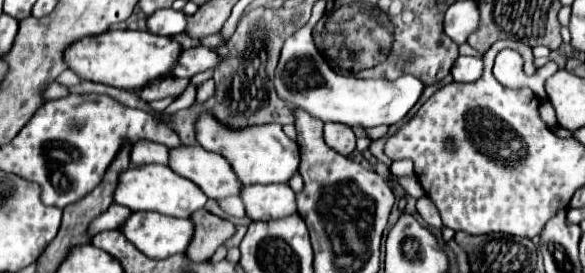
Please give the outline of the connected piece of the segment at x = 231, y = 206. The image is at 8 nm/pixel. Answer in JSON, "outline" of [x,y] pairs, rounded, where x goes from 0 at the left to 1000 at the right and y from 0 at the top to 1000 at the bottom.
{"outline":[[[407,718],[383,725],[383,733],[376,733],[373,747],[376,747],[376,762],[379,762],[386,784],[393,784],[393,791],[403,791],[403,799],[414,799],[414,791],[421,791],[417,747],[414,747],[414,733],[410,733]]]}

